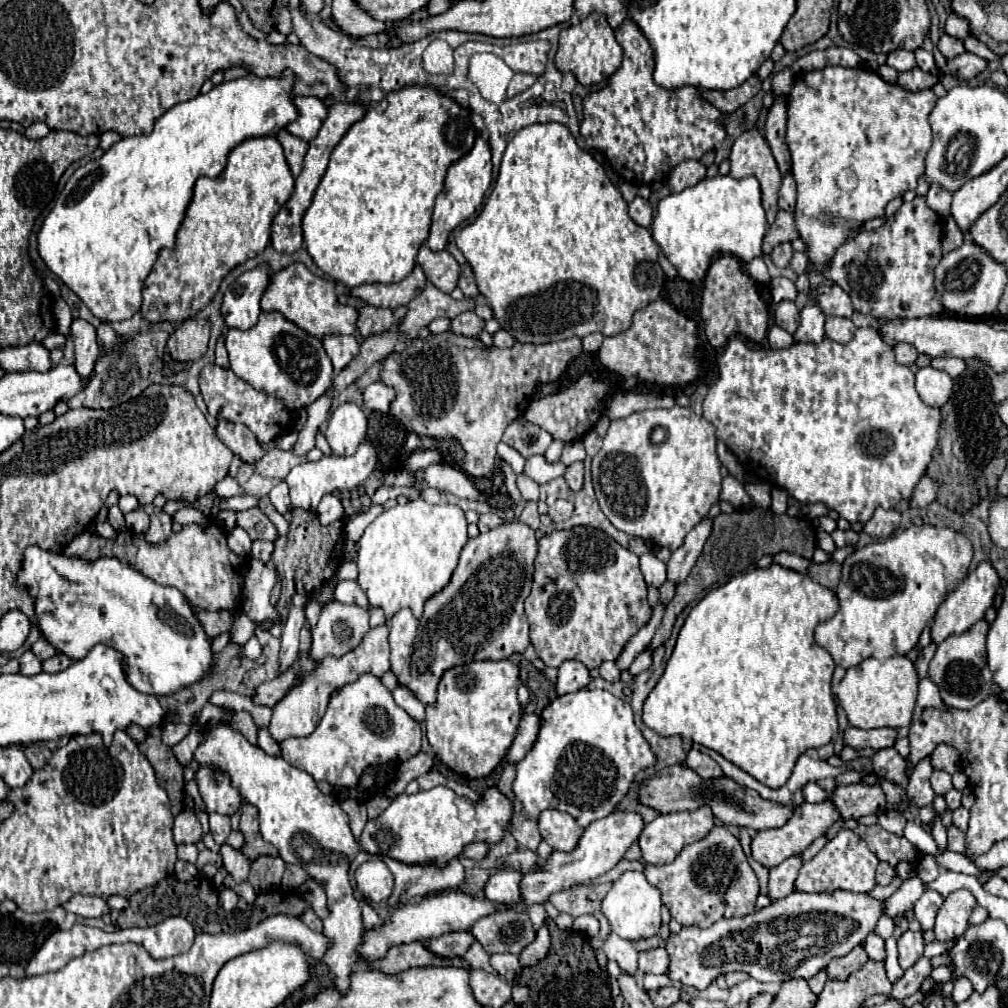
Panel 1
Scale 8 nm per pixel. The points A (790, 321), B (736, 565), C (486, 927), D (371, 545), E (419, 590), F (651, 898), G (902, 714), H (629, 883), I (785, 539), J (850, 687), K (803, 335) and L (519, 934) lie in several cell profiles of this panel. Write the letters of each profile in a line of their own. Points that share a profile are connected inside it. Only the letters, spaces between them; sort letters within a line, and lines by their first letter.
A
B I
C L
D E
F H
G J
K

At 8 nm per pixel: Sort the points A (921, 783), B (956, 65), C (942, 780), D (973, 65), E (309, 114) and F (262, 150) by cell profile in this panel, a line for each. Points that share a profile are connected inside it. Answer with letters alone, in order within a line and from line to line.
A
B D
C
E
F

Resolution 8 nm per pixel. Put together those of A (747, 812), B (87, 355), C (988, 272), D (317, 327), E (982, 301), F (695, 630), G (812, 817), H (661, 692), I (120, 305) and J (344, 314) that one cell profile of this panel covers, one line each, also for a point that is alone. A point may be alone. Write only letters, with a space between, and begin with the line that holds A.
A
B
C E
D J
F H
G
I

